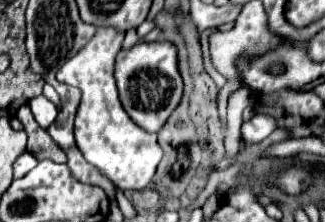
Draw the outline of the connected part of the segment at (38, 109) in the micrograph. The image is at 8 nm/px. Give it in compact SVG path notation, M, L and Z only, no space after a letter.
M37 96L33 100L29 100L29 106L33 110L33 116L35 120L43 126L43 128L49 128L55 118L57 118L57 108L53 106L53 102L49 102L45 96Z

